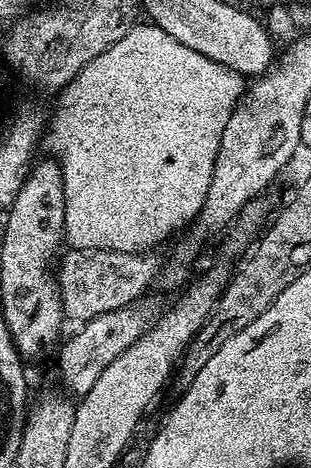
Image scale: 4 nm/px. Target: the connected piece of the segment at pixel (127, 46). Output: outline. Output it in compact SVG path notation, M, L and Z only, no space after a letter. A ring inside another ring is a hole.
M152 22L142 23L135 23L134 28L128 30L128 34L124 34L124 38L120 38L120 42L112 42L112 46L108 46L108 50L104 50L104 54L96 54L96 58L92 58L92 62L88 62L88 66L84 66L84 70L80 70L80 74L76 74L76 78L72 78L72 82L61 89L56 96L58 105L55 106L54 117L50 120L50 133L47 136L45 133L44 140L45 143L47 140L59 152L57 155L60 157L64 174L64 226L66 227L64 240L70 248L103 248L117 252L145 252L158 246L154 244L160 243L161 240L168 239L177 228L184 227L183 229L185 229L204 206L204 198L208 194L208 186L212 182L212 170L216 166L216 154L220 150L220 138L224 138L224 126L228 126L228 118L232 114L232 110L244 95L244 78L236 70L232 70L220 62L214 62L212 58L206 58L204 54L198 54L196 50L188 50L188 46L184 46L184 42L176 42L176 38L172 38L172 34L164 34L164 30L160 30L160 26L156 26Z

